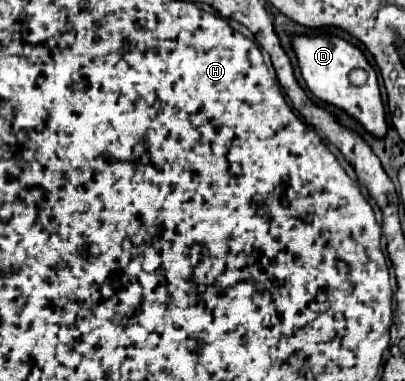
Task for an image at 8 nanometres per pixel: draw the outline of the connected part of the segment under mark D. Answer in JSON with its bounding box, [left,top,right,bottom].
[291,30,387,138]

